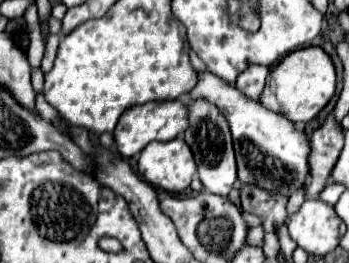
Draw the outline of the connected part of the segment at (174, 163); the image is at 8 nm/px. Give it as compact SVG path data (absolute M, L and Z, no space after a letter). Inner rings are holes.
M181 138L147 144L139 154L137 168L149 184L165 188L167 192L185 190L197 172L193 152Z

